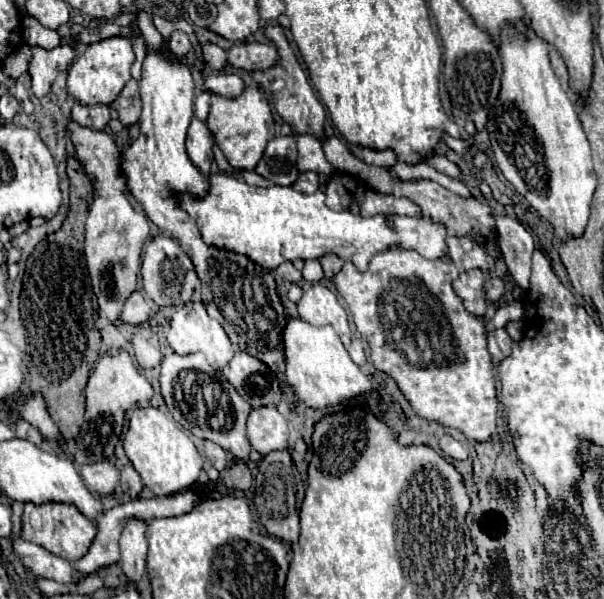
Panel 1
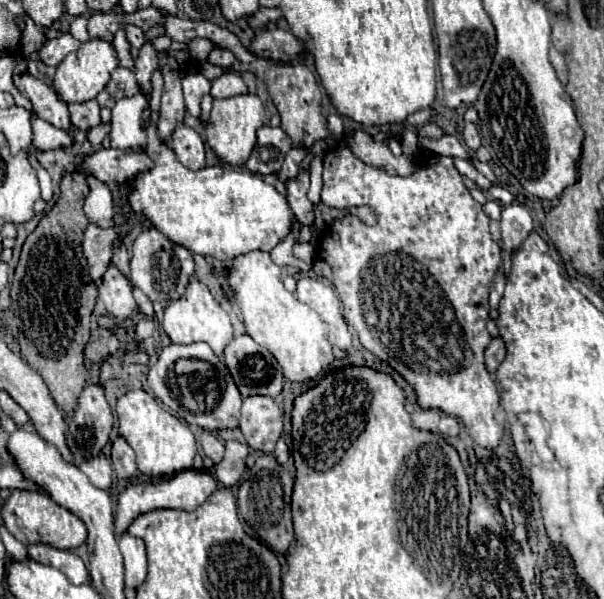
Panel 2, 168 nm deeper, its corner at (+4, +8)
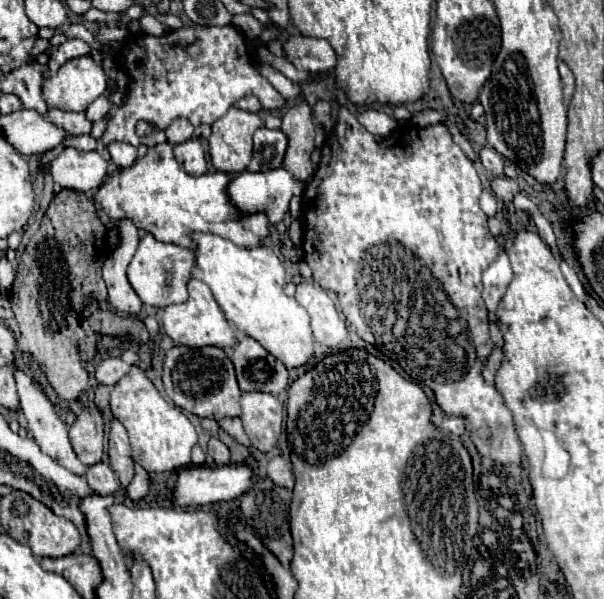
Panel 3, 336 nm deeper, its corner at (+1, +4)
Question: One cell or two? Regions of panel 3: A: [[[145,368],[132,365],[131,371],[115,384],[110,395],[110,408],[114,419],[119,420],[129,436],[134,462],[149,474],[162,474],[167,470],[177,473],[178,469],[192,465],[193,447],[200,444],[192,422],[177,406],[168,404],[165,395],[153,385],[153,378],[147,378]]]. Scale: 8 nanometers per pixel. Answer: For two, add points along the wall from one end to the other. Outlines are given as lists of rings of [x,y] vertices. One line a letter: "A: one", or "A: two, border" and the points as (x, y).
A: one

